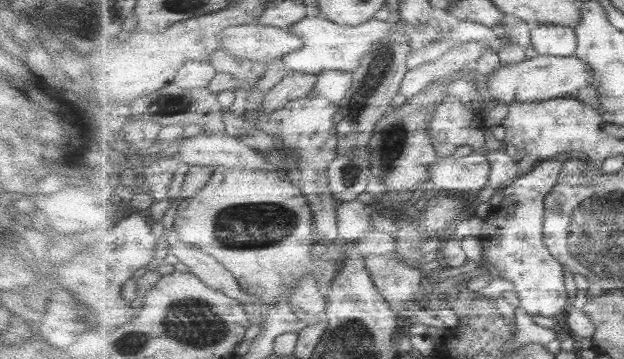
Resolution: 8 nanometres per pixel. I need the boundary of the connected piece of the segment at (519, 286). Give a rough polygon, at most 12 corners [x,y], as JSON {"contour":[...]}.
{"contour":[[574,155],[503,189],[481,240],[531,317],[569,311],[545,244],[546,197]]}

